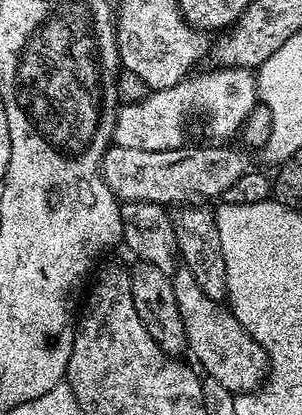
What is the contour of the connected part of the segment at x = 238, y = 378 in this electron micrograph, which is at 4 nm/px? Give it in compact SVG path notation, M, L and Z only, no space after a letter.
M180 266L171 273L174 298L178 301L178 314L186 326L187 351L202 369L203 375L214 382L222 382L233 394L251 394L263 385L270 371L268 355L263 346L247 332L221 301L210 298L194 280L194 274Z

